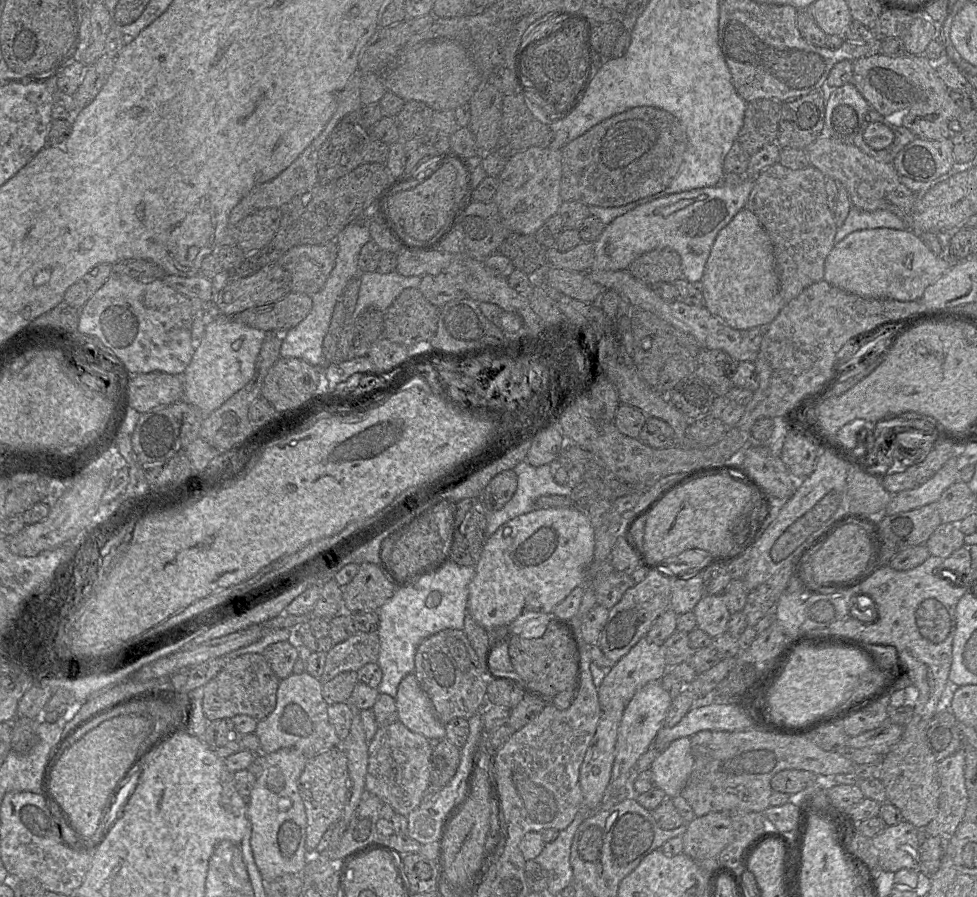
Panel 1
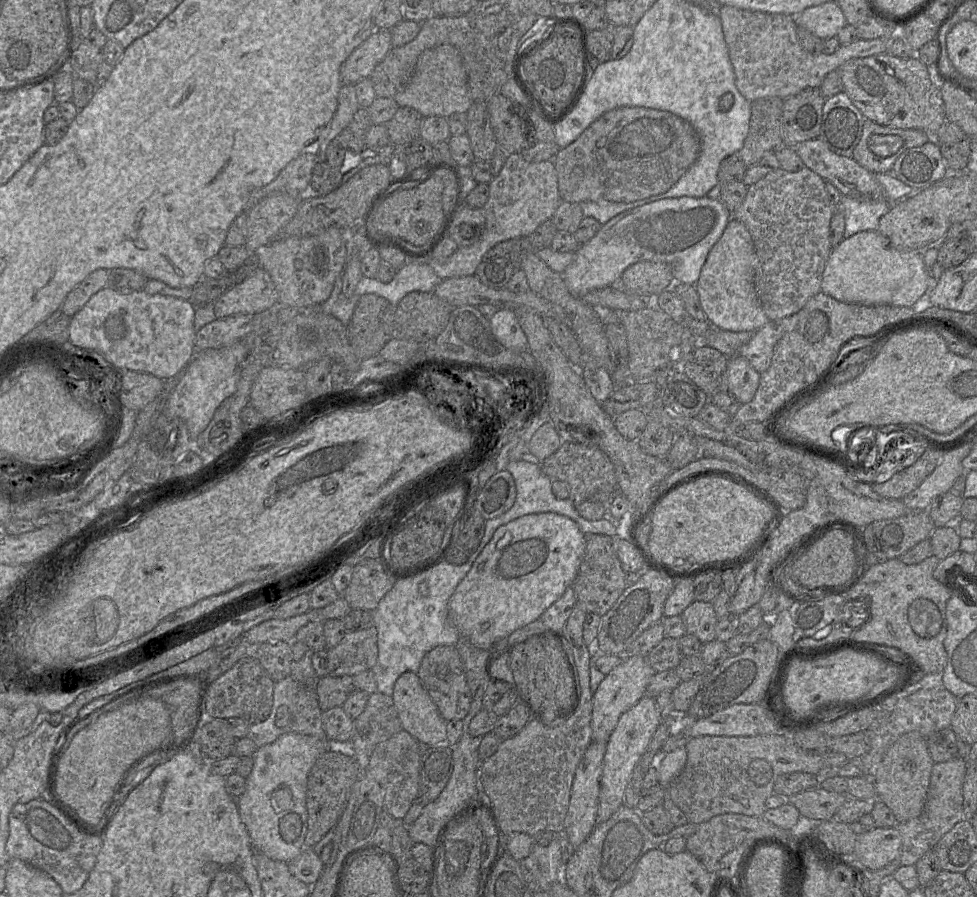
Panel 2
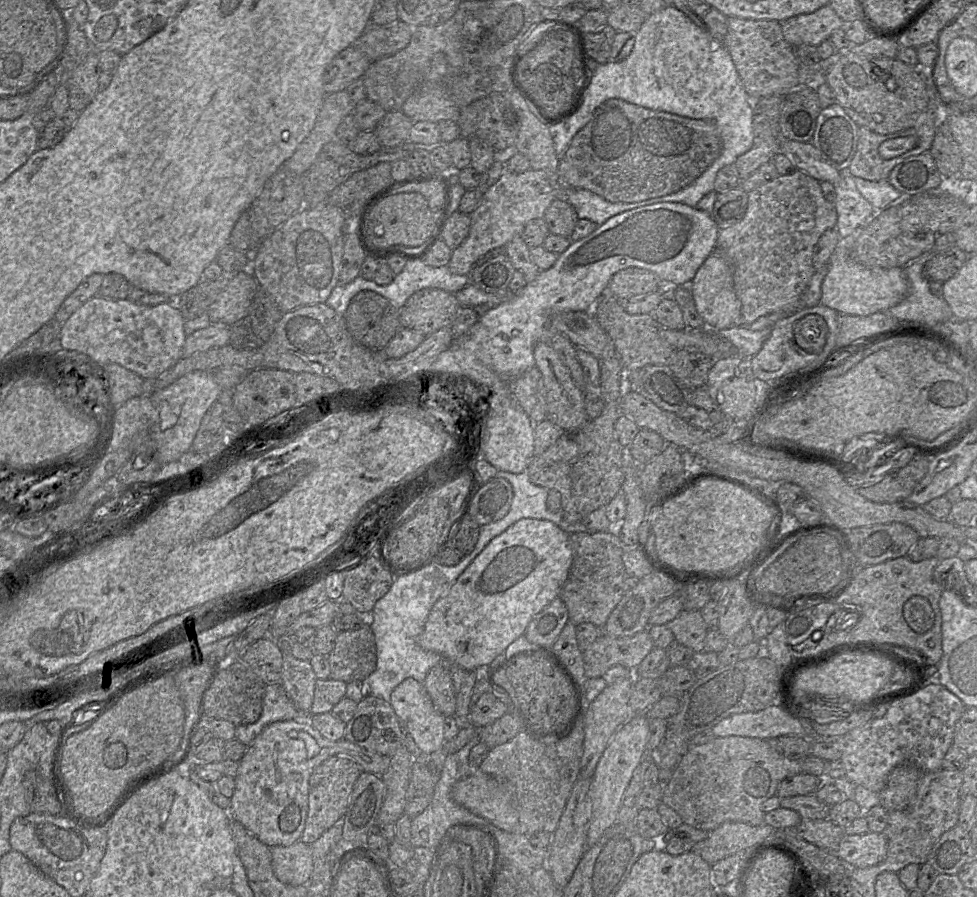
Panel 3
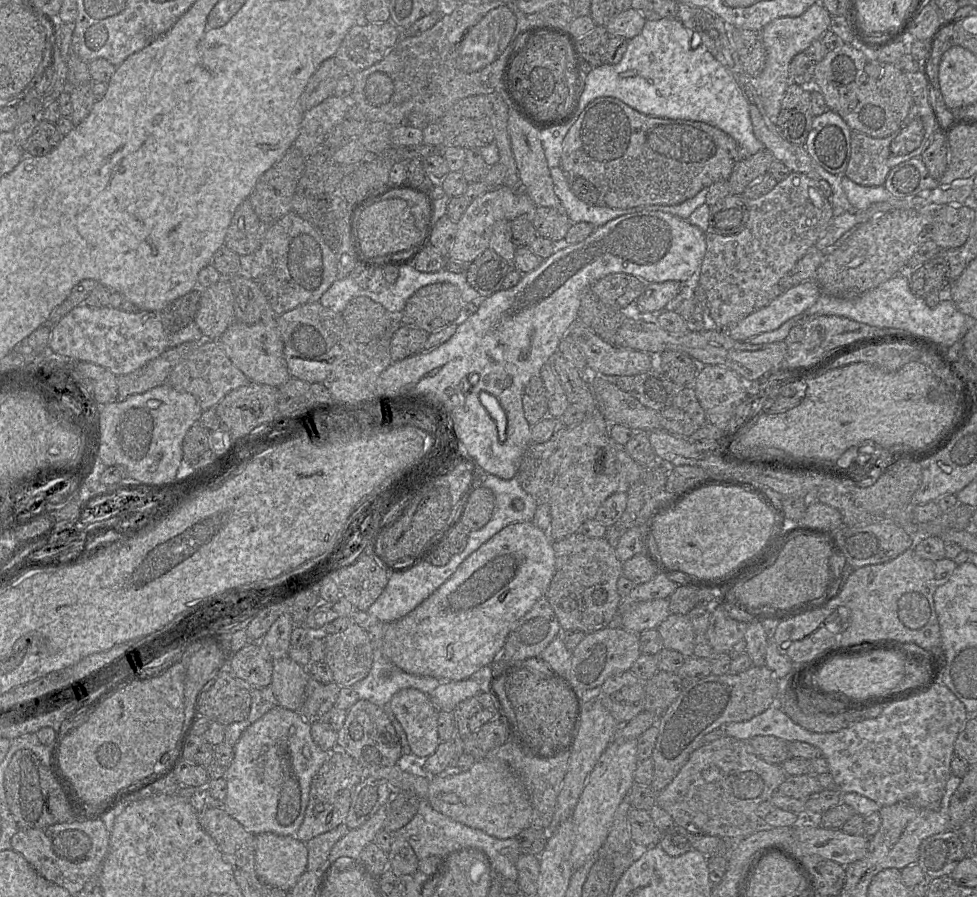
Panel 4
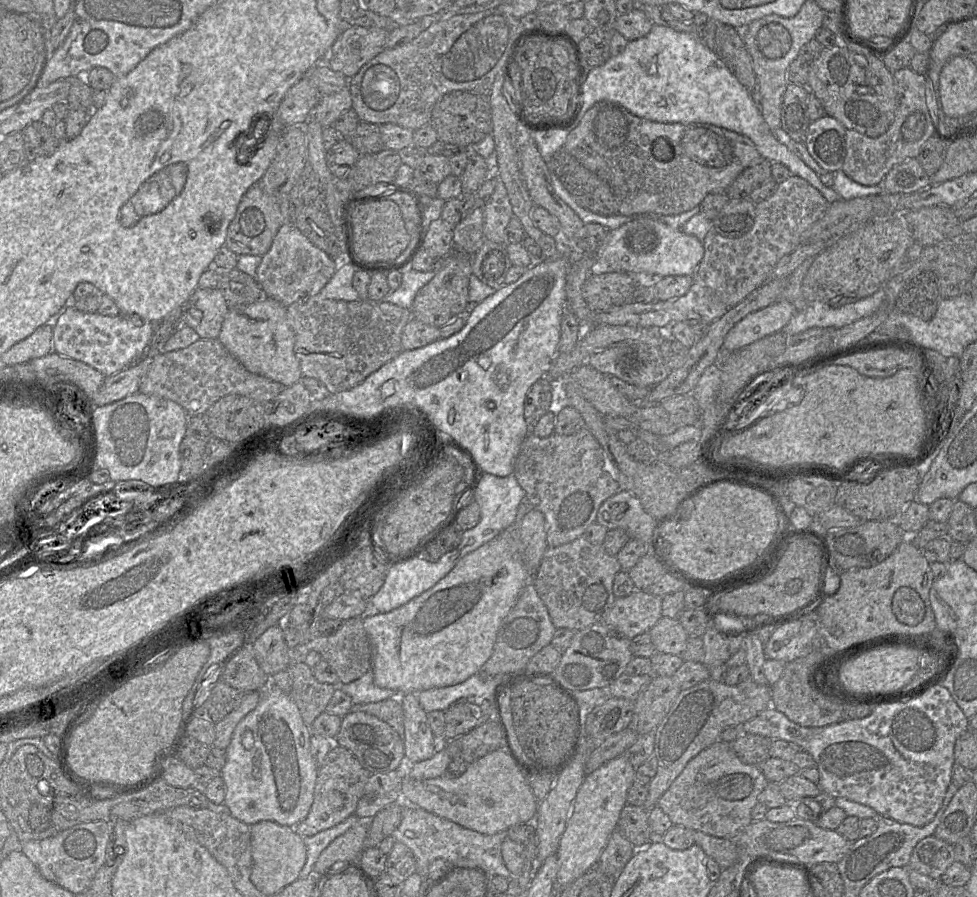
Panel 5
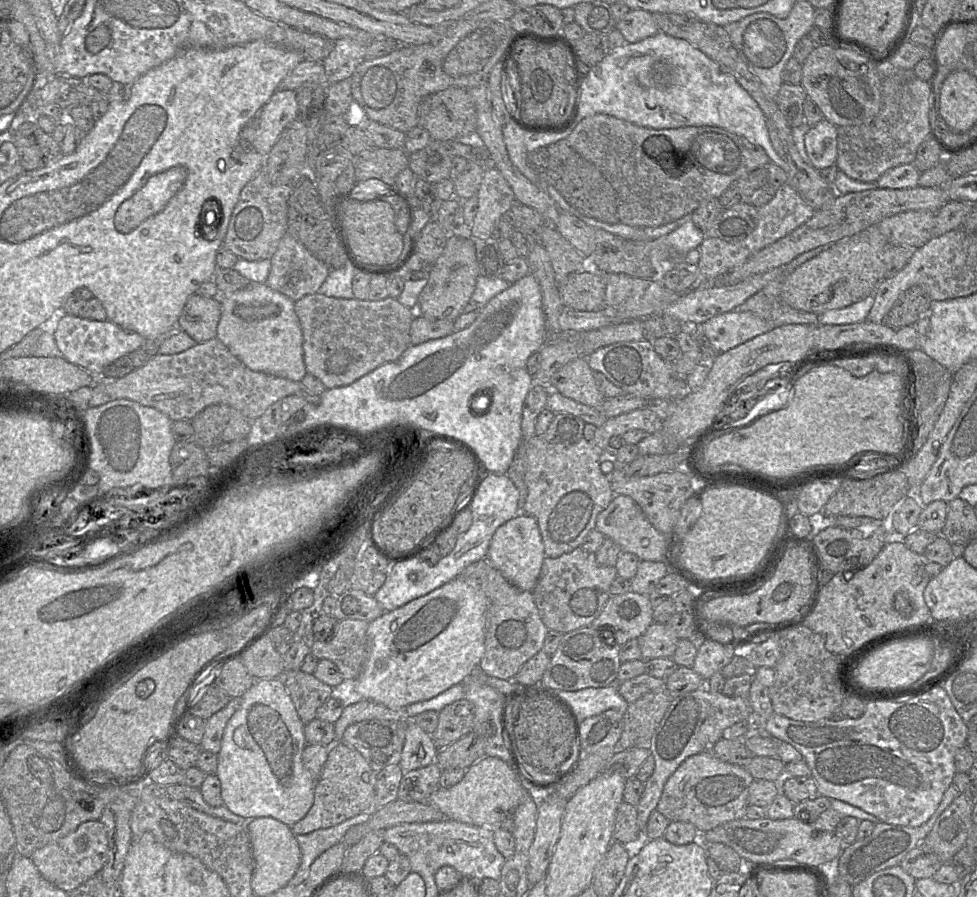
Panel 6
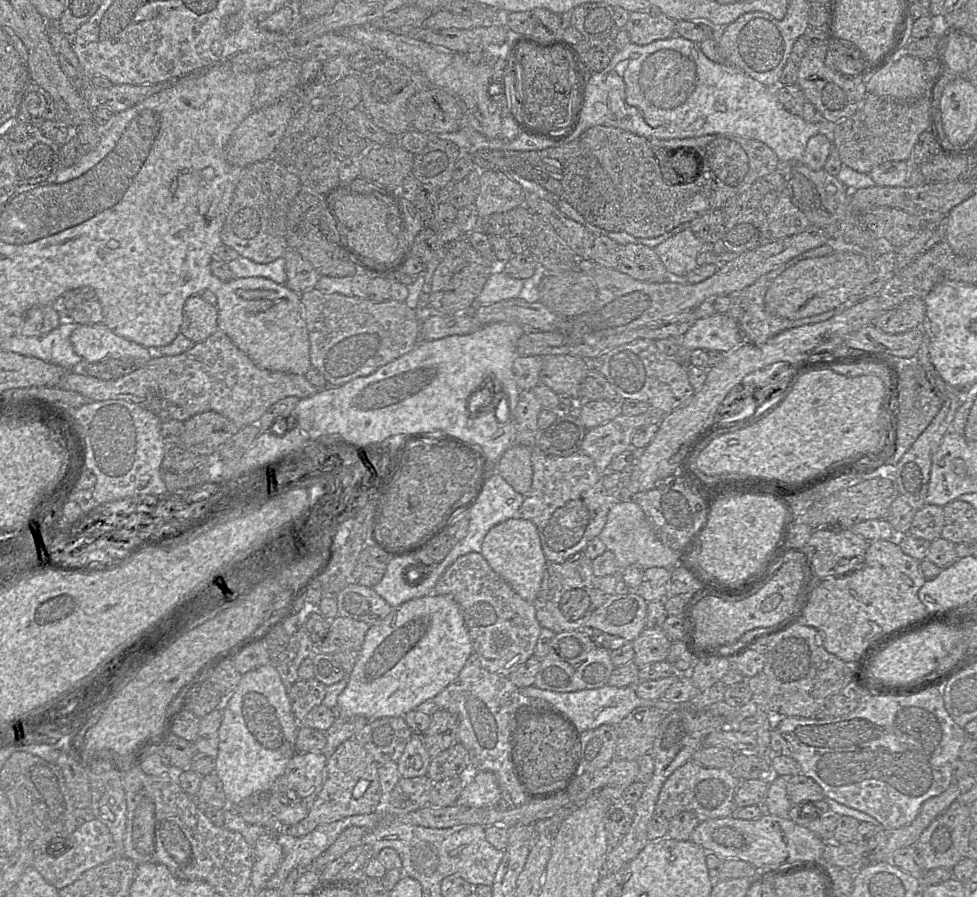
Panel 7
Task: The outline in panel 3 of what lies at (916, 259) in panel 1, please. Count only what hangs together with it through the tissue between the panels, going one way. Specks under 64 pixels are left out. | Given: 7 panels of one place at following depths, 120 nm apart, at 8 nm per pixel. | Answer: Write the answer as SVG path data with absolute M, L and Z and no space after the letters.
M856 234L841 238L828 262L828 271L822 282L821 304L839 314L866 316L888 311L899 304L908 293L908 281L904 268L880 268L865 266L853 258Z

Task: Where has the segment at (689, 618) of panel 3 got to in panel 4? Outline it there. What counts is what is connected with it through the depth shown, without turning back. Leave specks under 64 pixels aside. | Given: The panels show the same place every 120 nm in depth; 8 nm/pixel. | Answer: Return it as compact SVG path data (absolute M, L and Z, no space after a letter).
M670 613L656 629L665 649L676 650L685 657L693 656L696 632L688 615Z

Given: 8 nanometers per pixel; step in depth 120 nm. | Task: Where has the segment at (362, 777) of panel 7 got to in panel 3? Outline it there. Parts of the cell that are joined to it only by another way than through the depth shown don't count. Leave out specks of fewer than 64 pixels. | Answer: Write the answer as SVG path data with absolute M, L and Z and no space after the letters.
M334 755L324 760L312 772L309 779L308 812L300 841L315 842L326 830L340 823L349 804L356 780L361 774L360 765L353 759Z

